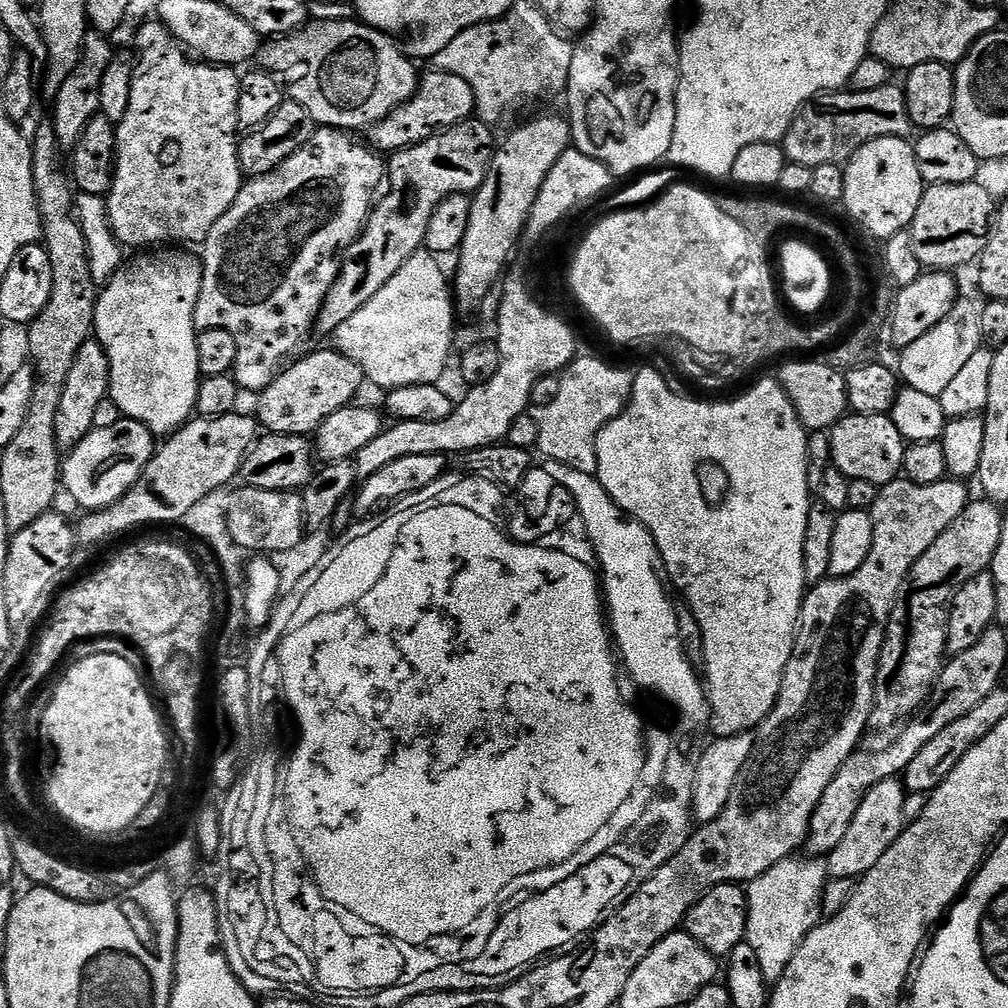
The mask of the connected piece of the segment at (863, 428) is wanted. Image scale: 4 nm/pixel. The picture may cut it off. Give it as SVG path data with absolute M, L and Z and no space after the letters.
M845 414L831 429L832 437L832 464L842 474L846 474L849 480L861 480L862 482L874 482L877 486L883 486L901 475L904 466L904 449L906 441L904 435L894 426L891 415L887 416L857 416Z

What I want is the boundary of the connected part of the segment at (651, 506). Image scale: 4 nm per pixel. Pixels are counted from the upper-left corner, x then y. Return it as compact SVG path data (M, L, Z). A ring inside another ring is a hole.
M647 367L633 375L632 396L622 415L614 418L598 434L596 439L598 466L595 477L606 490L608 497L654 538L671 587L681 592L683 602L688 604L690 610L697 616L698 626L701 627L702 638L705 642L705 664L702 672L706 677L708 707L711 711L710 732L716 738L737 736L743 732L759 729L764 719L771 714L780 693L784 671L796 645L796 630L800 627L800 608L804 605L806 595L803 539L806 538L810 507L809 433L804 423L798 418L790 398L784 393L784 387L780 385L779 379L766 378L754 390L737 396L735 400L724 400L718 405L707 405L703 402L686 402L686 398L678 398L678 394L674 394L662 382L664 373L655 367Z

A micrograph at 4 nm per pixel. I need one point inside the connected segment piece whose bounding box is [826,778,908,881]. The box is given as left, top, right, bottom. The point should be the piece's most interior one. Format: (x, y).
(880, 821)

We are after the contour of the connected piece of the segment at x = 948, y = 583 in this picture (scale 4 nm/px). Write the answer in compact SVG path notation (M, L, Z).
M987 498L979 499L973 499L962 514L938 534L938 542L914 562L910 574L902 582L880 651L874 690L876 704L870 721L873 729L895 729L924 706L946 663L948 614L952 600L966 582L991 569L1006 520L1000 513L1003 512L1001 505Z

